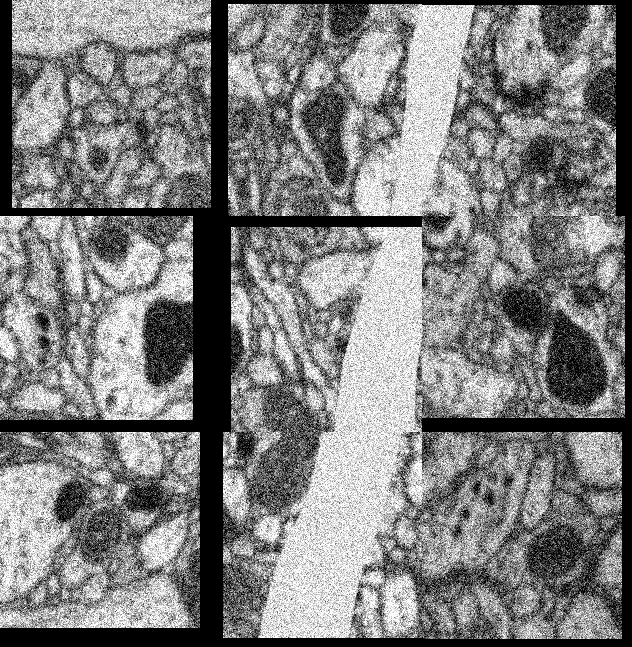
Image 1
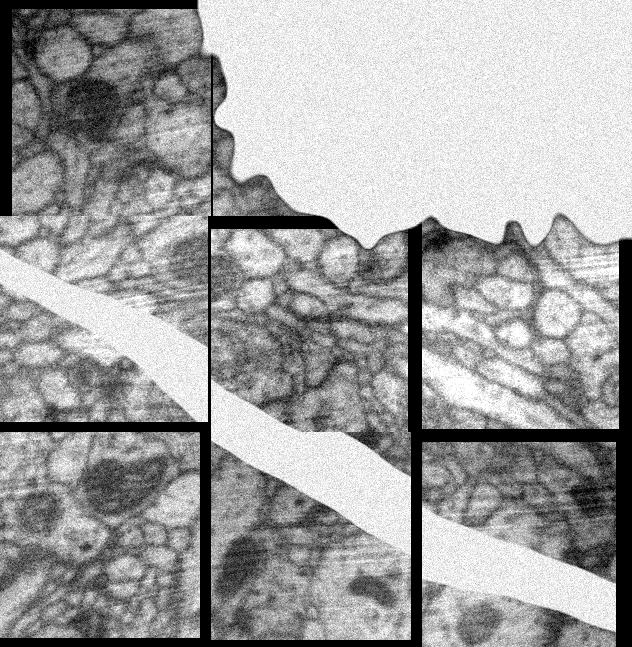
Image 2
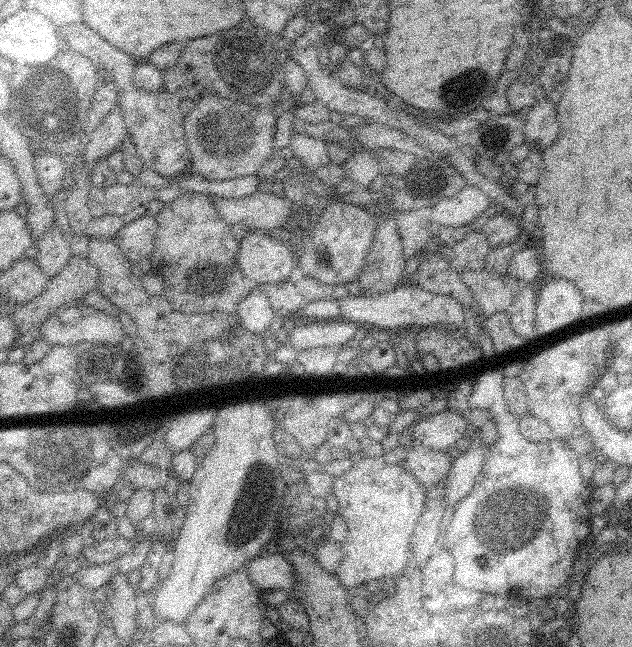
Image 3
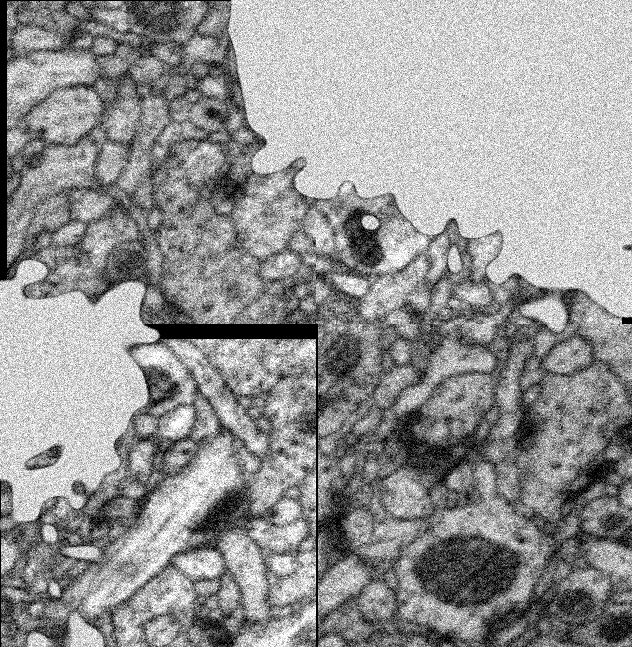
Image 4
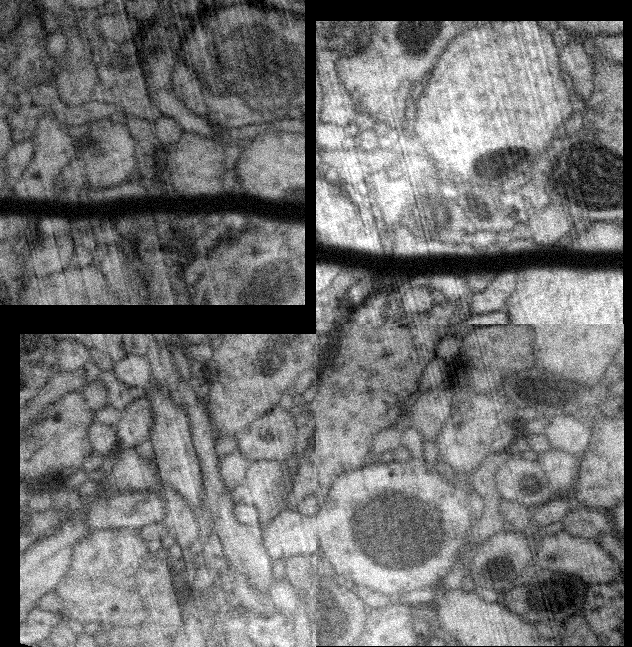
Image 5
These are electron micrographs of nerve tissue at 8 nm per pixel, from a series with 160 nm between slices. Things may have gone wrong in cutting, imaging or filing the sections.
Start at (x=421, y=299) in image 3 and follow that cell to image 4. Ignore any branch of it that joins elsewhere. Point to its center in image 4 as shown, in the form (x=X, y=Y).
(x=477, y=328)

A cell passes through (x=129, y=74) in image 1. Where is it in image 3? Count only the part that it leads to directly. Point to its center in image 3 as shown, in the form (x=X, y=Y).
(x=25, y=280)

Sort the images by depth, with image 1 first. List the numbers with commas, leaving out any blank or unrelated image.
1, 2, 3, 4, 5

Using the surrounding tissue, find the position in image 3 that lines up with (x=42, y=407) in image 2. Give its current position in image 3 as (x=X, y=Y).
(x=58, y=393)

